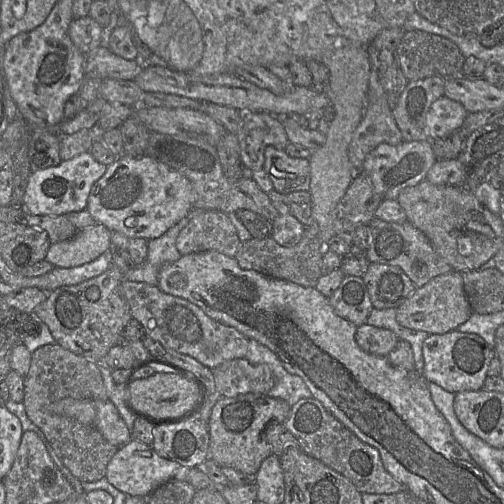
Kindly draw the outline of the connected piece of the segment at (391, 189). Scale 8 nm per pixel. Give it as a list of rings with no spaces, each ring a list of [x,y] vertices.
[[[430,139],[403,141],[398,145],[381,143],[366,155],[360,172],[370,178],[374,191],[383,199],[397,200],[402,189],[415,186],[423,181],[436,161],[432,140]]]

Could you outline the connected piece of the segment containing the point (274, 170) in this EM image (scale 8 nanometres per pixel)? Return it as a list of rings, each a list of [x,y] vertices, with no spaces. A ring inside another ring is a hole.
[[[267,146],[264,152],[264,167],[274,189],[284,195],[310,189],[309,158],[293,158],[285,150]]]

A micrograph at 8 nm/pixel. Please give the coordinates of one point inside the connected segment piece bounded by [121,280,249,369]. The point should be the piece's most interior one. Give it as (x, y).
(176, 323)

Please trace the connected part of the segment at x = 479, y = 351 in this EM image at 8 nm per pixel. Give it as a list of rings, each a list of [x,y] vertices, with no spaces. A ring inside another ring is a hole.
[[[458,330],[429,335],[423,342],[422,352],[424,358],[422,376],[425,380],[454,394],[483,389],[490,361],[494,357],[493,347],[490,347],[479,335]]]

